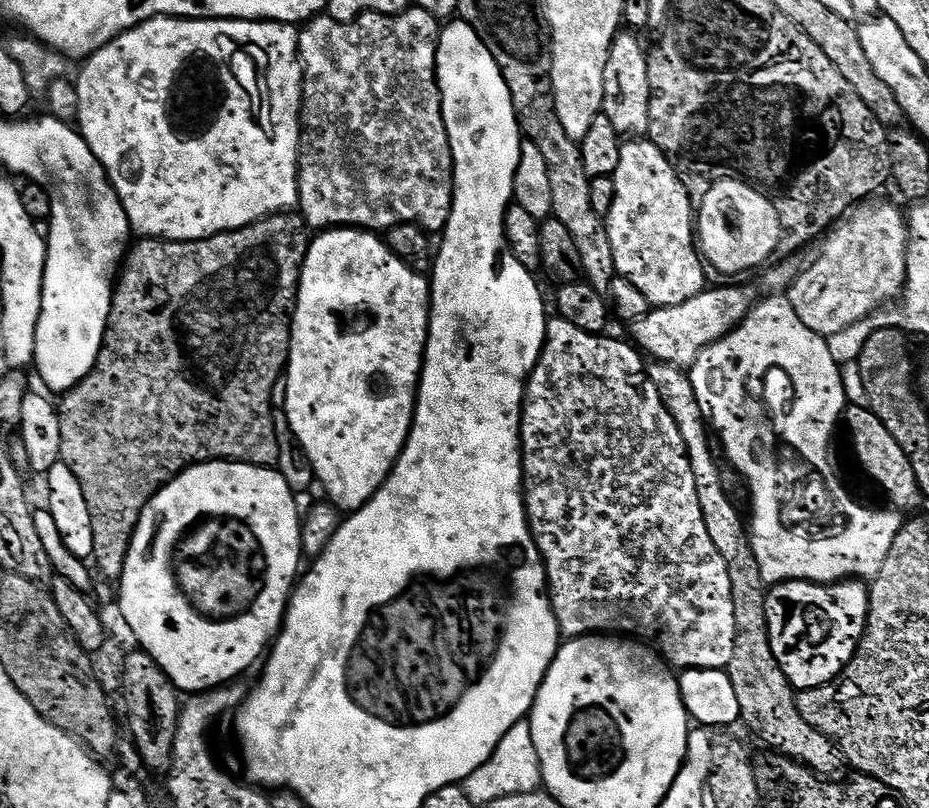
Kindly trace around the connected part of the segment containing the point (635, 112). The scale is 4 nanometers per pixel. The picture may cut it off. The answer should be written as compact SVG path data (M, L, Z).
M628 30L621 31L616 37L616 41L610 46L608 51L608 57L606 58L606 78L604 79L604 107L602 109L602 115L606 118L610 118L610 123L614 125L614 130L620 132L621 137L624 138L640 138L645 135L650 126L650 78L648 77L648 52L646 48L643 48L638 41L635 40L633 33Z

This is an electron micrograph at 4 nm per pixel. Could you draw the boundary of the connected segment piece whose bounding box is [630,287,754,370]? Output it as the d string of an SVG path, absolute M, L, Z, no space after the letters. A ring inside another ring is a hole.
M711 288L699 292L690 302L682 302L682 306L652 308L642 318L631 321L635 347L652 360L691 369L698 354L739 328L754 305L754 298L744 288Z

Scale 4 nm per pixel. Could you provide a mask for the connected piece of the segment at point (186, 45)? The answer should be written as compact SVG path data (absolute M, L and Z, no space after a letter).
M157 16L155 20L147 20L136 28L129 28L118 38L114 38L102 50L98 50L87 60L83 61L80 77L75 77L74 83L78 90L78 131L85 142L94 150L98 162L106 170L108 180L114 186L118 198L128 215L128 223L132 225L133 233L140 238L153 240L201 240L219 232L238 230L242 226L261 220L264 216L274 216L277 212L287 212L295 209L300 202L300 191L296 179L300 177L300 100L304 97L304 69L300 63L300 37L297 29L291 24L261 22L258 20L186 20L174 16Z

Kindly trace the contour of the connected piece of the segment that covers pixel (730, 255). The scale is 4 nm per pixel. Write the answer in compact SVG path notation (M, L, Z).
M720 180L700 202L696 230L700 248L707 263L722 274L740 274L771 261L770 256L777 253L783 236L781 219L774 209L773 202L758 188L740 180Z

